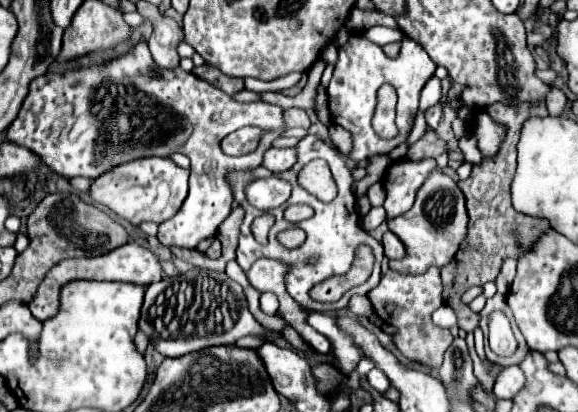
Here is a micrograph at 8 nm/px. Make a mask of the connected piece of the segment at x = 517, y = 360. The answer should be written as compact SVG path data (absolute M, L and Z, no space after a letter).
M517 330L517 342L519 342L519 348L517 348L517 352L511 356L511 358L507 358L507 366L513 366L513 364L521 364L521 360L525 358L525 354L529 352L529 346L527 346L527 342L525 342L525 338L523 338L523 334Z

